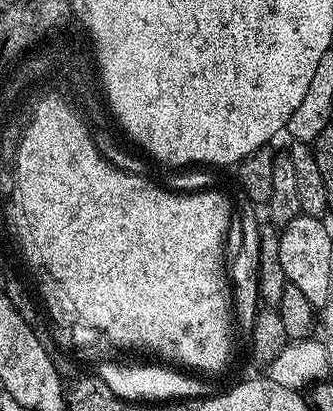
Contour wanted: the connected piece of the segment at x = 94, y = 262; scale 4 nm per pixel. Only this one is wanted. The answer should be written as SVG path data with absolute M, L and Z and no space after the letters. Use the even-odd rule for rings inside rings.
M47 99L47 103L43 103L43 107L39 107L39 115L35 115L35 123L31 123L31 131L27 131L27 139L23 139L23 151L19 151L19 156L16 160L16 169L21 172L21 198L24 201L23 212L26 219L31 219L31 231L36 237L36 243L39 243L39 255L43 255L43 263L47 263L47 267L51 267L51 271L55 271L55 275L59 275L59 279L63 279L63 287L67 287L67 291L71 291L71 299L75 299L74 314L83 323L88 323L92 332L104 335L111 343L116 343L119 347L148 347L151 351L156 351L160 355L158 357L163 361L170 361L175 365L183 365L187 359L187 363L191 367L196 367L196 372L205 373L201 371L215 371L218 367L223 367L227 363L227 358L231 355L231 329L233 330L233 308L232 296L229 294L229 267L225 262L225 255L223 259L223 246L227 243L227 230L233 227L233 213L231 217L231 207L227 204L227 199L219 191L203 191L204 189L196 190L194 193L180 193L178 190L166 191L163 187L158 187L155 183L150 183L147 179L142 179L139 175L130 175L127 171L122 171L119 167L114 167L105 156L99 152L97 144L91 140L91 135L87 132L87 127L83 124L85 121L83 115L72 113L68 107L63 107L60 99Z

